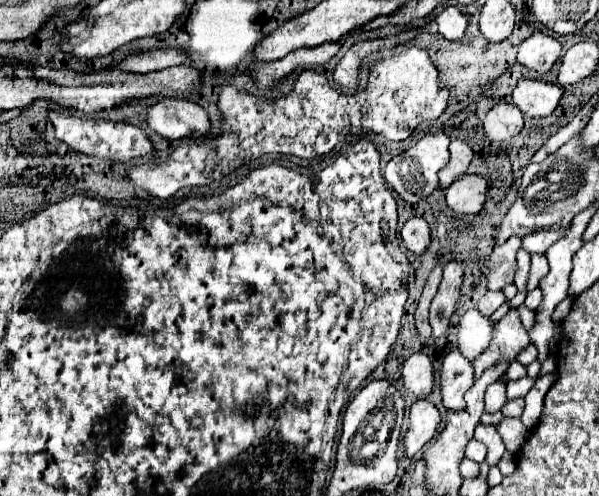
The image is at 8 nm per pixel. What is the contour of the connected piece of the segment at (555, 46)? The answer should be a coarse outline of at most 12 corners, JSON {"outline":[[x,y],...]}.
{"outline":[[542,32],[520,44],[518,64],[546,74],[562,44]]}

